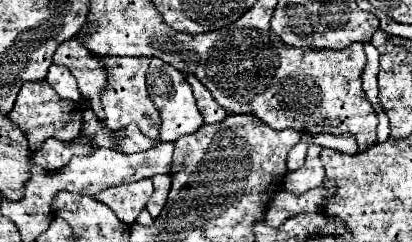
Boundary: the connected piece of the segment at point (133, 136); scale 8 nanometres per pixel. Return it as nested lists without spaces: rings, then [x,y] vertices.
[[[129,124],[125,130],[121,130],[121,148],[117,148],[119,152],[125,154],[133,154],[133,152],[145,152],[149,148],[153,148],[157,144],[157,140],[143,136],[143,132],[139,132],[139,128],[135,124]]]

